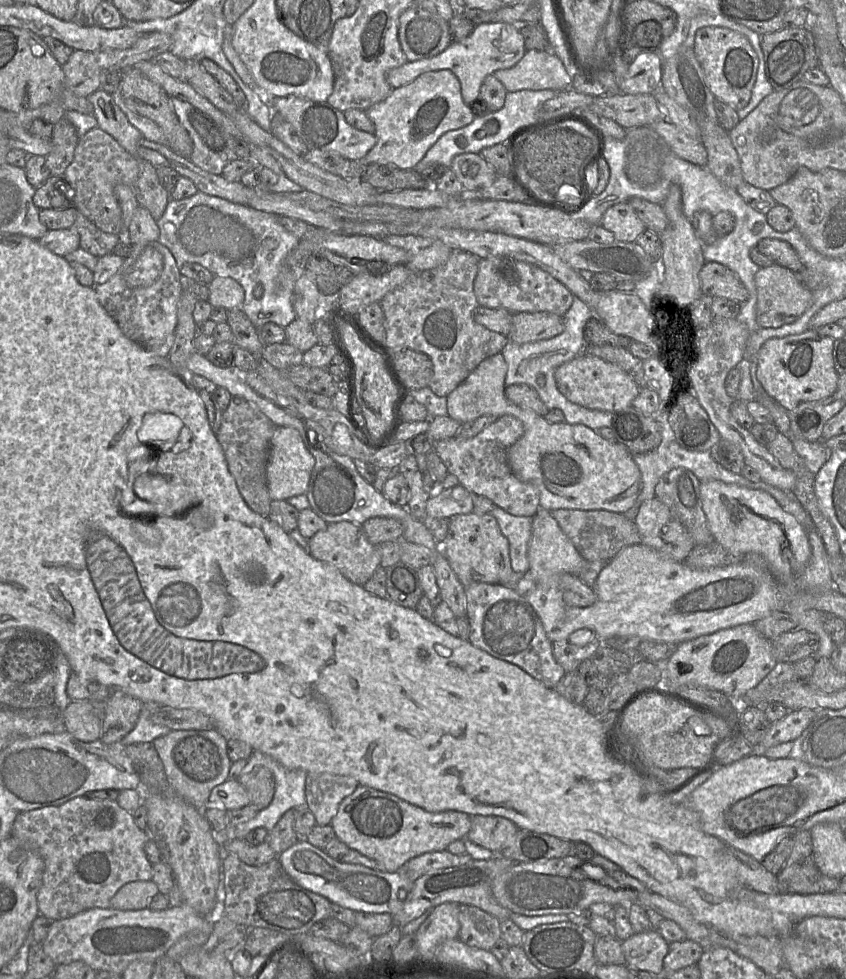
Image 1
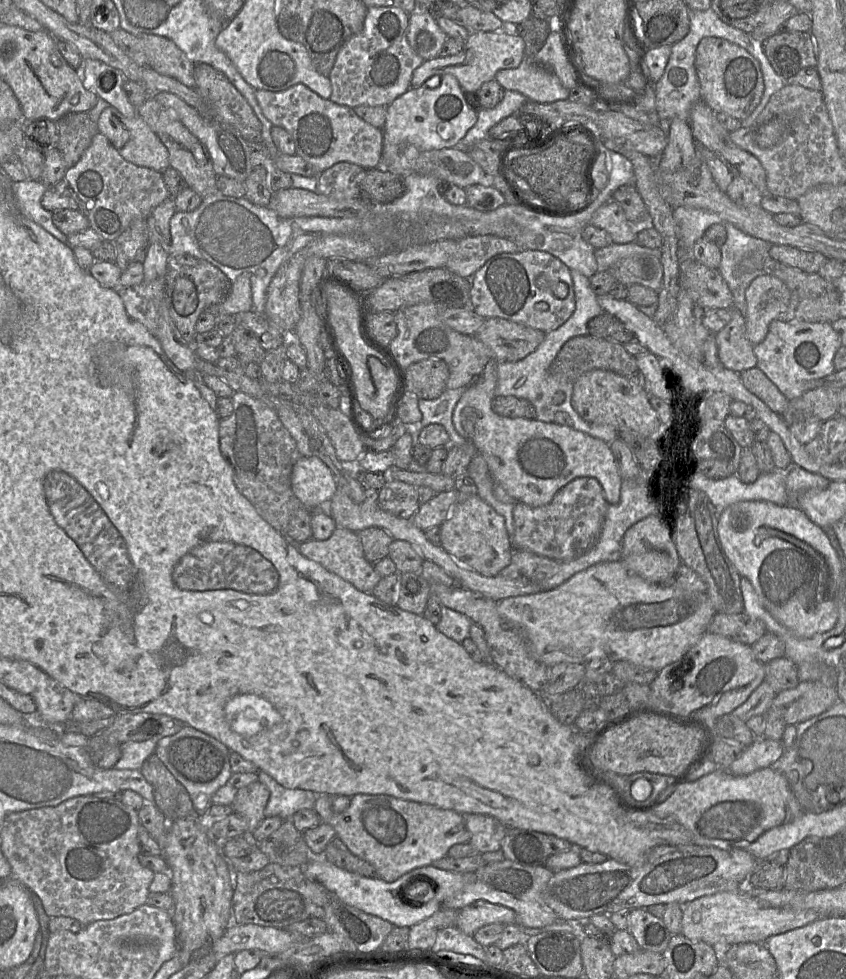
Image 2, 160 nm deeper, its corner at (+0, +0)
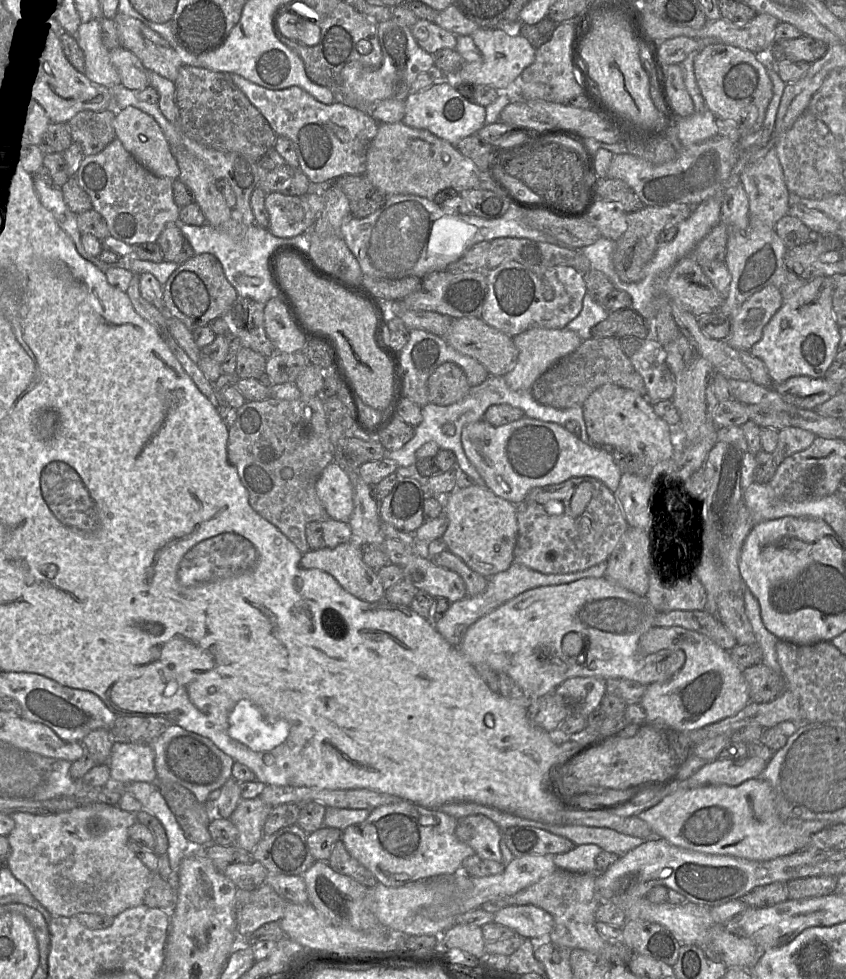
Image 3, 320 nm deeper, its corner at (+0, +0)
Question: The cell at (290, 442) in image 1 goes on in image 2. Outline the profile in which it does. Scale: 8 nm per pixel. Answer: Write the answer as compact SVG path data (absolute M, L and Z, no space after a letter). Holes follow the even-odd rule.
M300 457L293 466L291 487L308 510L324 510L336 492L329 467L318 457Z

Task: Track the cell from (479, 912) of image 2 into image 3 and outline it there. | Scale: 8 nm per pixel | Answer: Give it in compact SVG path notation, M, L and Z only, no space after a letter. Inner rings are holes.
M506 905L494 910L494 923L506 926L524 939L542 941L553 929L553 917L533 905Z

